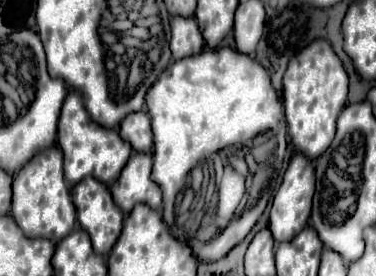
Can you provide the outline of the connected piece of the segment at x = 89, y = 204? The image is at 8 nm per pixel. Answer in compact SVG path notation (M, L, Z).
M86 177L86 181L72 187L72 201L76 205L76 219L90 235L94 251L108 255L124 221L124 213L114 205L108 187L102 181L94 181L94 177Z

